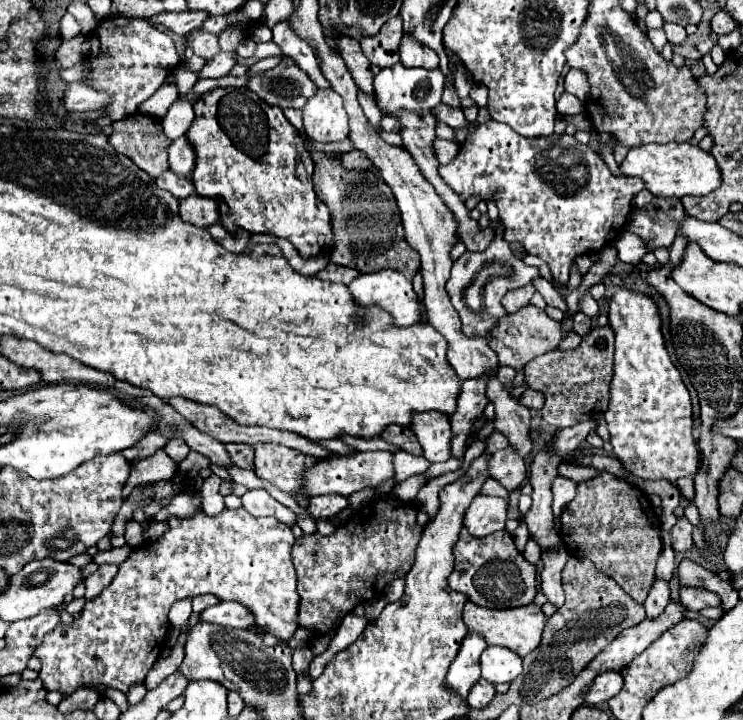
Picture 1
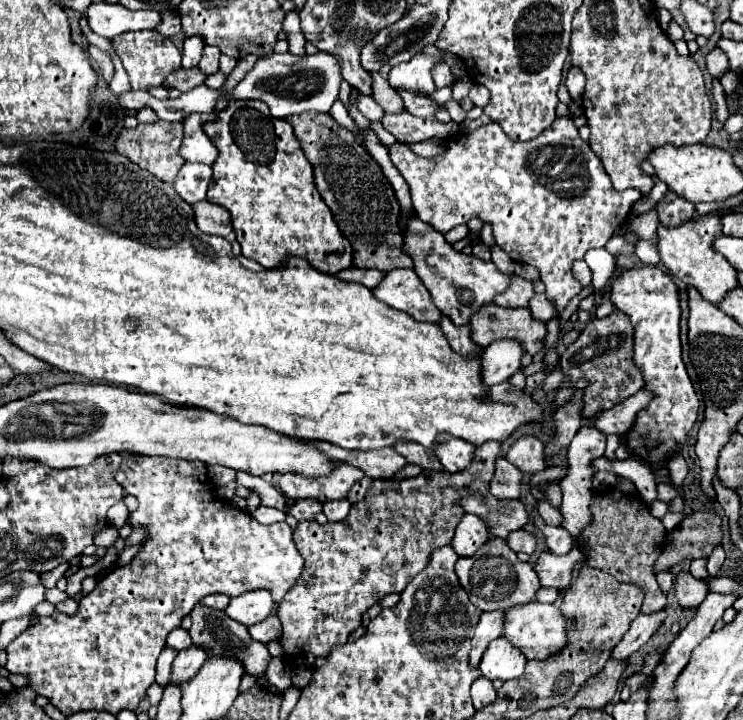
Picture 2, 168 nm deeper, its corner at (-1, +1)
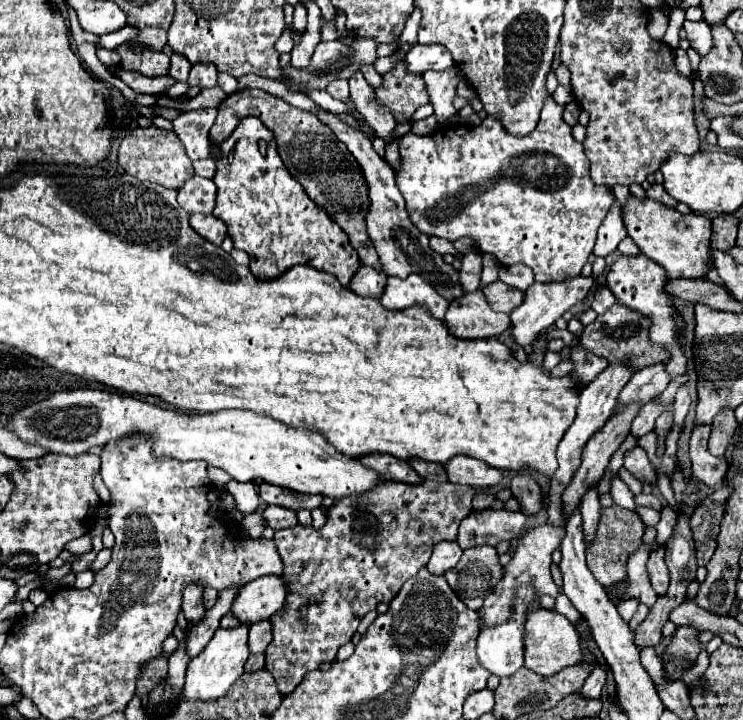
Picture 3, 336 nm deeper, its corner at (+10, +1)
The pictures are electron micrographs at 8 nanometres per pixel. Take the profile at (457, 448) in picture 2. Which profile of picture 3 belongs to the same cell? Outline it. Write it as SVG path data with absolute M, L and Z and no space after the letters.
M456 456L450 462L446 462L444 468L446 468L446 474L448 474L450 482L474 486L476 490L498 486L500 480L502 480L500 470L490 468L484 462L476 462L476 458Z

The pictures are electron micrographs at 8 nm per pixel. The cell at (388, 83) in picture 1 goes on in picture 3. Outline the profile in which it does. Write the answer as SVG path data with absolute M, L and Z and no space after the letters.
M416 44L408 54L408 72L410 74L424 74L428 70L446 70L454 64L452 56L448 54L446 46L440 44Z

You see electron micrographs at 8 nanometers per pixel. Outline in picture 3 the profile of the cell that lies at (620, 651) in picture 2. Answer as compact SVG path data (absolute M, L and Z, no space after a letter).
M596 666L596 670L586 678L584 686L580 688L580 694L588 700L594 700L594 698L600 698L600 692L602 692L602 686L606 682L606 670L602 670L600 666Z

